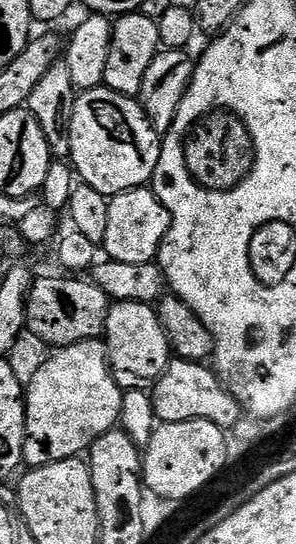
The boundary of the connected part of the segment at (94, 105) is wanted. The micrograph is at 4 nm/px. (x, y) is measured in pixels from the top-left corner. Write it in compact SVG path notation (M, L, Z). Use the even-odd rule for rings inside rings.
M106 86L95 87L77 94L72 104L70 121L70 163L80 183L98 189L98 193L109 197L129 191L135 187L151 184L152 174L160 160L161 136L150 125L144 110L133 96L114 93Z

